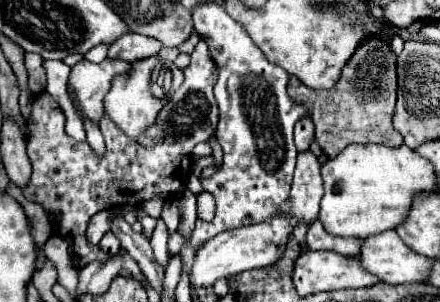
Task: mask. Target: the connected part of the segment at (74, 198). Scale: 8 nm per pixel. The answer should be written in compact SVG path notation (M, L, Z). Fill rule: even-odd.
M203 40L195 46L191 64L183 72L185 82L171 96L167 106L161 110L157 124L151 126L145 136L127 138L107 116L103 116L99 122L107 146L103 158L95 156L87 142L77 142L63 130L63 112L47 92L35 98L27 140L27 154L33 164L33 176L23 196L41 204L51 216L57 216L57 232L69 240L75 268L83 268L93 260L109 258L99 246L91 246L85 240L85 228L93 214L107 206L137 206L155 194L163 194L165 198L179 194L191 168L191 152L195 144L207 142L215 132L219 118L217 102L213 96L217 66Z

